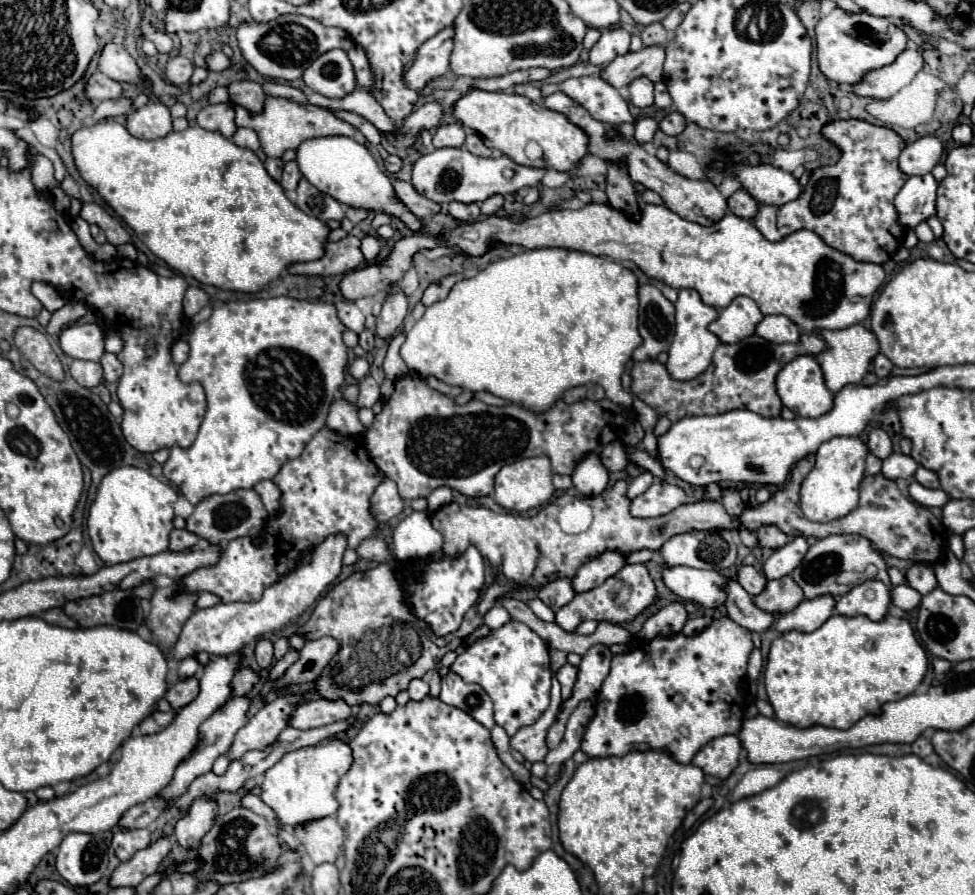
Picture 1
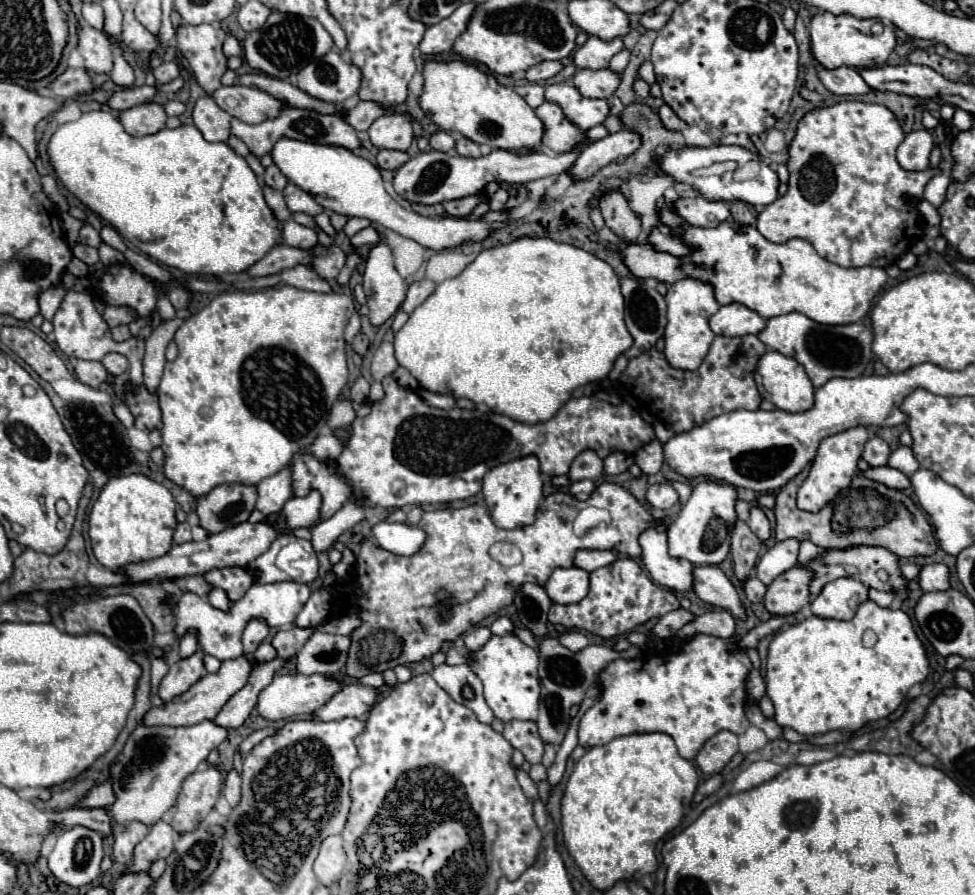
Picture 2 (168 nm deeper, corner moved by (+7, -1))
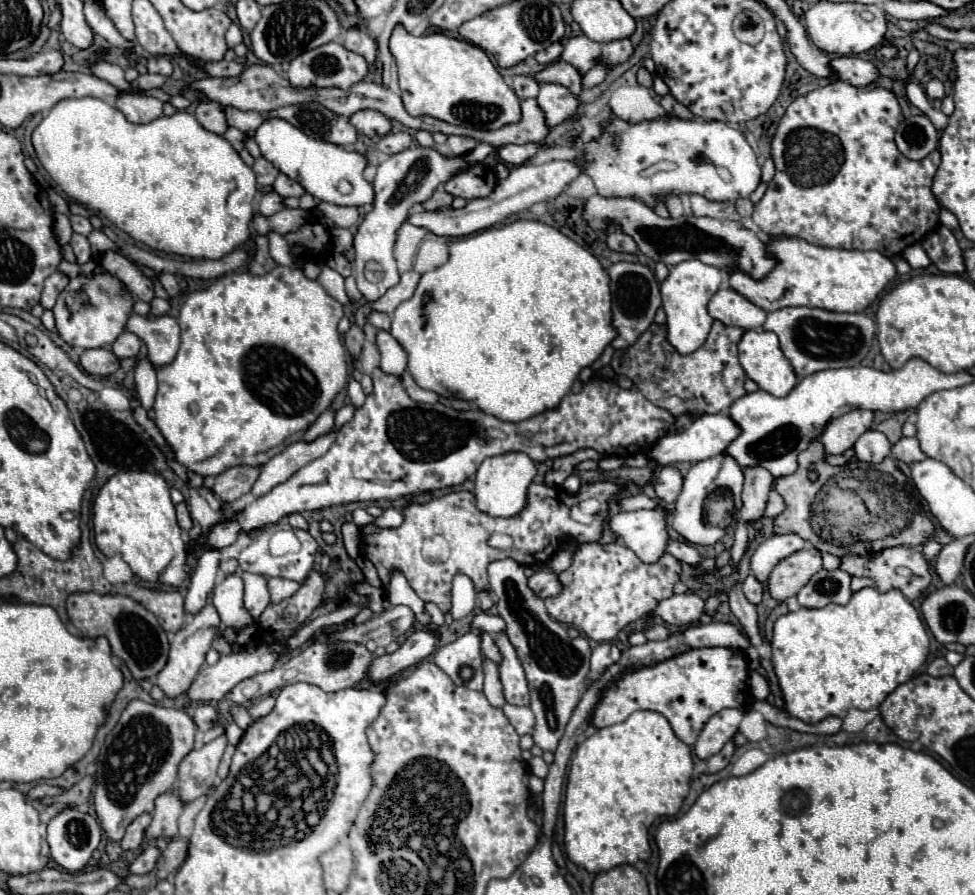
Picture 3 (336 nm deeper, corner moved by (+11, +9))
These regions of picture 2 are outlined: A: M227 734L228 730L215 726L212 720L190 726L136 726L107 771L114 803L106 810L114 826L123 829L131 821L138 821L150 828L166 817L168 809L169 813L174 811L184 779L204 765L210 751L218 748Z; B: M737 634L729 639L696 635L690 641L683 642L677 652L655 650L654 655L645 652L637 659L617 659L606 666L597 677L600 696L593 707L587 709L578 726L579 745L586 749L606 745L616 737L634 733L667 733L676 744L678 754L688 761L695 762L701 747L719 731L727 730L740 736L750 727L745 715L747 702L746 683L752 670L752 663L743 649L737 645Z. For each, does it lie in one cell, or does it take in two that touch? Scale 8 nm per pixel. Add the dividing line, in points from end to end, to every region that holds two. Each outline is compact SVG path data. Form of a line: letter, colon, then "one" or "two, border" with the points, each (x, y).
A: one
B: one

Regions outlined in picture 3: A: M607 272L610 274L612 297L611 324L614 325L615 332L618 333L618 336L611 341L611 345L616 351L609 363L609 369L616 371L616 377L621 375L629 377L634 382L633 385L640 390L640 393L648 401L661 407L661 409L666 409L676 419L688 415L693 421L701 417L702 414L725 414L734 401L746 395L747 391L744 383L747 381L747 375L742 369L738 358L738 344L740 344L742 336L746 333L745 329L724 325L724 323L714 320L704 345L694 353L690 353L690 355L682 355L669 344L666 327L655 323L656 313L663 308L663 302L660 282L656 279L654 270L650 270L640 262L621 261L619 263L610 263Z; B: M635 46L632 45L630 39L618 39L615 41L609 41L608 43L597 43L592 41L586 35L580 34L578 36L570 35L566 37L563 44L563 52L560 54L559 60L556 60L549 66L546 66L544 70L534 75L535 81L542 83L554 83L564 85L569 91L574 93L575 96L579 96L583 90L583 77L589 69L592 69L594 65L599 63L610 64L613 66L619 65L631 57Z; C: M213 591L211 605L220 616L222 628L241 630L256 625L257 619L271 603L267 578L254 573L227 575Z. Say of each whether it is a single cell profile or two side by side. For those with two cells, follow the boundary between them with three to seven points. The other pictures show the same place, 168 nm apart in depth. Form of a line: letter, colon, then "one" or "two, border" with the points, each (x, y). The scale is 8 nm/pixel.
A: two, border (654, 322), (632, 344), (616, 350)
B: two, border (559, 60), (564, 60), (571, 64), (583, 74)
C: two, border (240, 573), (242, 580), (242, 603), (247, 613), (255, 621)

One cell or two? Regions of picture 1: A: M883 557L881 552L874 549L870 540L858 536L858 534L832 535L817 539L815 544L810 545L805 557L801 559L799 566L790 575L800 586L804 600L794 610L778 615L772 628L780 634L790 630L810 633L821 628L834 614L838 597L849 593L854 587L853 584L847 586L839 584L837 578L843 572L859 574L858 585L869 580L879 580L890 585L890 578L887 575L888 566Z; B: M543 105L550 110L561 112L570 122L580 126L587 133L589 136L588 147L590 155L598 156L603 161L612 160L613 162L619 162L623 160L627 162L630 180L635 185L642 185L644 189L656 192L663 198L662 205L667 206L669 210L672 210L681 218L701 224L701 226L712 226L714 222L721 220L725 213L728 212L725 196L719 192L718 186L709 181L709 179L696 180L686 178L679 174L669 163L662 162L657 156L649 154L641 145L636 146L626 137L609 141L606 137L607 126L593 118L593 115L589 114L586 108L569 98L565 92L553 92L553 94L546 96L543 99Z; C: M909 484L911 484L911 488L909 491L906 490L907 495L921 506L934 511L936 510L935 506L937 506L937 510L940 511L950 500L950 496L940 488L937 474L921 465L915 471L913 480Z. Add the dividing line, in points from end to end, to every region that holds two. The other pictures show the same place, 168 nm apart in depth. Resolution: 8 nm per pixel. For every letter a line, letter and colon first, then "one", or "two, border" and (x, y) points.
A: two, border (837, 597), (831, 593), (823, 593), (816, 597), (804, 599)
B: one
C: two, border (913, 480), (929, 488), (939, 487)

